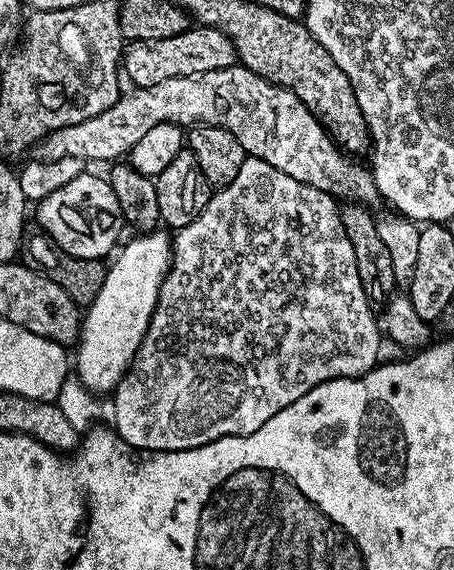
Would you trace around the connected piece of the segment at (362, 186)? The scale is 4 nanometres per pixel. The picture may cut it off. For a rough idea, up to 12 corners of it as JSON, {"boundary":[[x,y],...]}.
{"boundary":[[238,62],[134,88],[48,134],[40,160],[118,162],[152,126],[236,134],[247,157],[379,203],[296,94]]}

